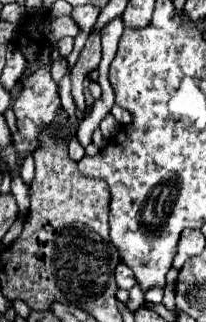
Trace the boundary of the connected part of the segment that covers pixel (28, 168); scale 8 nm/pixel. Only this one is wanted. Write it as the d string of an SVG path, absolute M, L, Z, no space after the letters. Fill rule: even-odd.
M29 153L29 155L27 155L27 157L25 157L24 159L20 172L24 183L27 184L28 186L30 186L31 181L34 178L34 173L35 173L35 164L33 154Z

